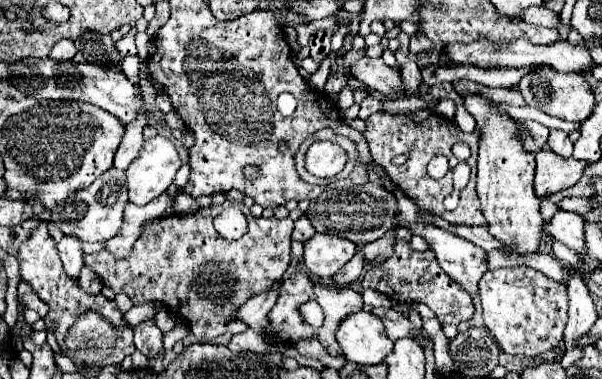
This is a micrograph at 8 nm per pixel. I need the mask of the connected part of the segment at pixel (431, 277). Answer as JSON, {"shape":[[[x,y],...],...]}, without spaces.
{"shape":[[[406,240],[394,242],[392,258],[386,258],[380,266],[376,266],[376,270],[368,270],[364,274],[362,286],[386,294],[392,302],[422,302],[436,314],[440,324],[460,324],[462,320],[470,320],[474,314],[472,296],[462,286],[456,286],[456,282],[452,282],[444,270],[440,270],[440,264],[436,262],[432,250],[416,252]]]}

